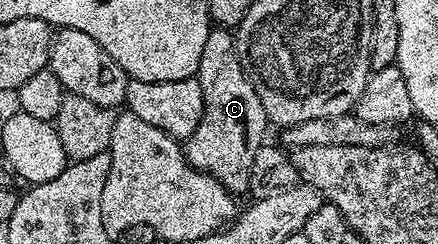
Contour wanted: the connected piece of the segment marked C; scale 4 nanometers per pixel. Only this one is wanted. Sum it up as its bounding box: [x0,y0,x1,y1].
[184,28,267,194]

